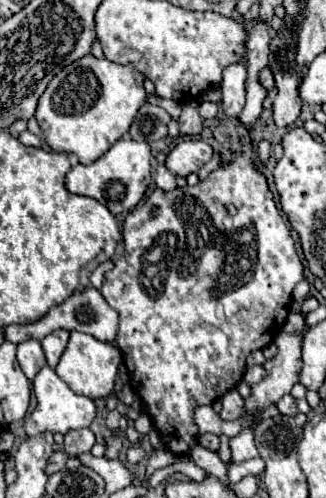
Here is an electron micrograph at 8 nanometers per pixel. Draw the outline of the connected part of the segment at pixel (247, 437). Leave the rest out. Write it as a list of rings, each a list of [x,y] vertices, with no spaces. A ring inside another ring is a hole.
[[[247,429],[241,435],[233,437],[229,441],[229,445],[231,445],[231,455],[233,455],[231,461],[233,463],[241,463],[241,461],[257,457],[257,449],[255,449],[255,443],[253,443],[253,429]]]

